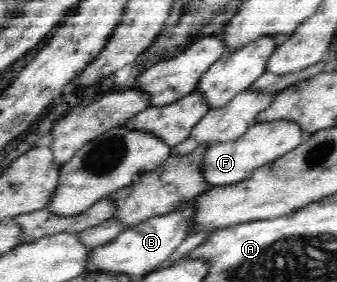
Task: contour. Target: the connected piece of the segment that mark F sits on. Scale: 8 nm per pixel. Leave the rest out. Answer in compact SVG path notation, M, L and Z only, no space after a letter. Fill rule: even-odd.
M290 120L256 123L247 128L247 131L236 140L210 144L206 148L207 151L203 153L200 171L205 181L212 186L236 184L238 181L250 178L257 168L274 162L277 158L300 146L306 136L302 129Z

